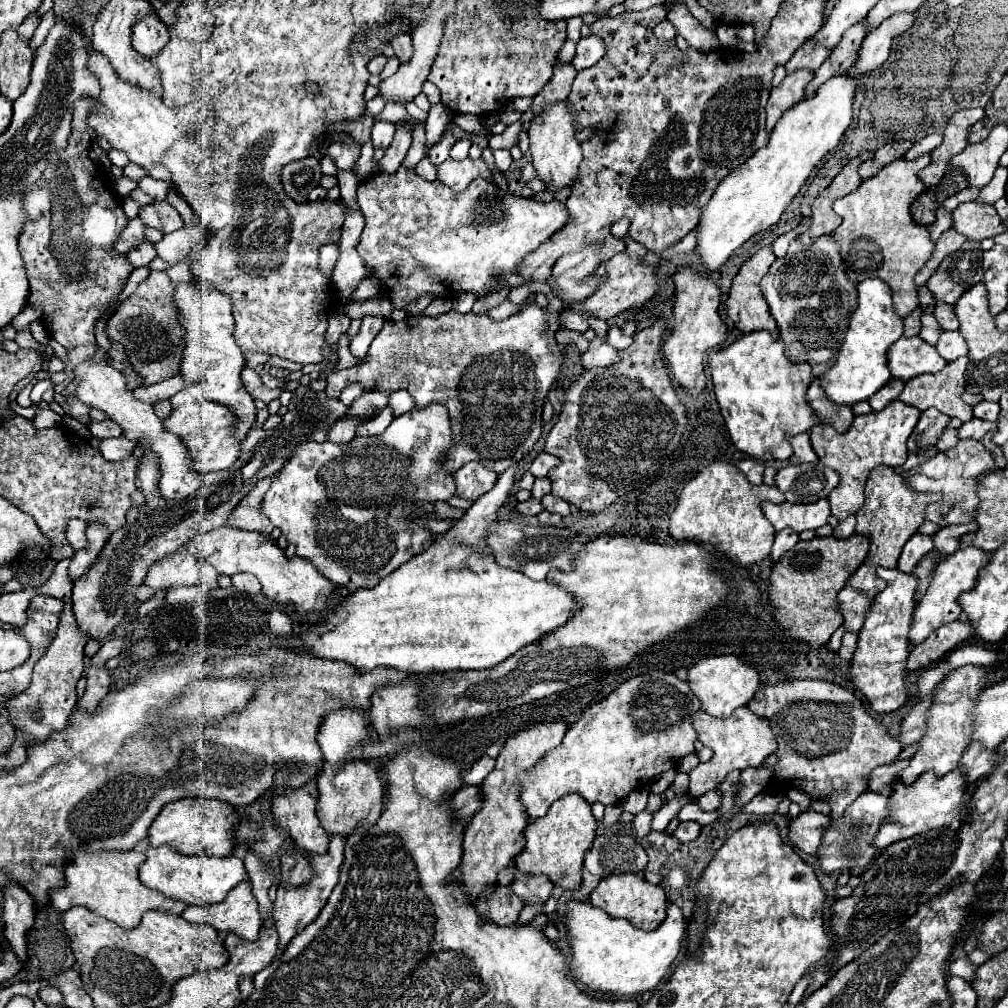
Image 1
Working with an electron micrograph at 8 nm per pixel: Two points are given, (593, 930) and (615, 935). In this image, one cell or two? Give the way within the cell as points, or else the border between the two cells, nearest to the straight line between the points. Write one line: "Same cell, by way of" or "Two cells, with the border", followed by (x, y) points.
Same cell, by way of (604, 937)

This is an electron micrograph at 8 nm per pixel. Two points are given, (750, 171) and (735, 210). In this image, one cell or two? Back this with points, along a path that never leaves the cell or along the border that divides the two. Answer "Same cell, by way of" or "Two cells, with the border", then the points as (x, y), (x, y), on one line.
Same cell, by way of (755, 193)

